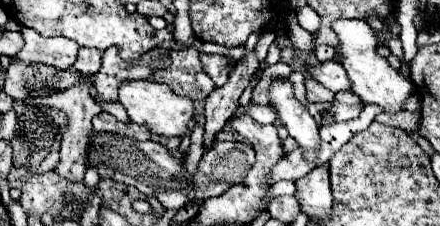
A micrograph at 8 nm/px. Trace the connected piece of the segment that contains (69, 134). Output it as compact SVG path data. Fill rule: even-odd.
M88 73L88 75L82 75L82 79L78 81L78 85L74 85L74 87L70 87L70 89L64 89L62 93L35 98L28 97L25 100L28 105L56 107L56 109L60 109L60 111L68 117L68 125L66 125L66 129L62 131L60 163L58 163L56 171L58 171L62 177L70 179L70 181L82 181L82 179L84 179L84 173L86 173L86 169L88 169L88 167L86 167L86 153L90 151L92 117L98 115L100 111L104 111L102 105L98 105L98 103L90 97L90 93L88 93L88 89L86 89L86 85L92 85L92 77L94 77L94 75L90 75L90 73Z

